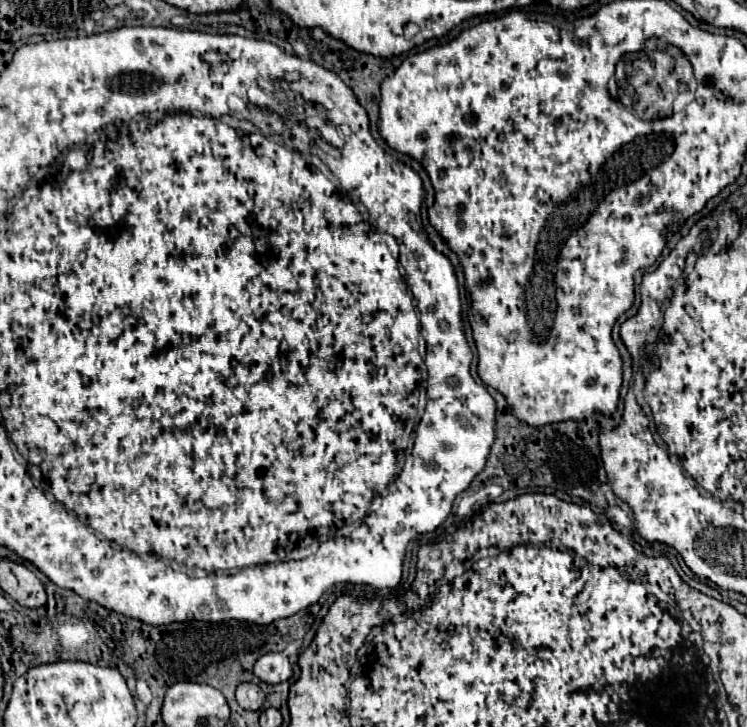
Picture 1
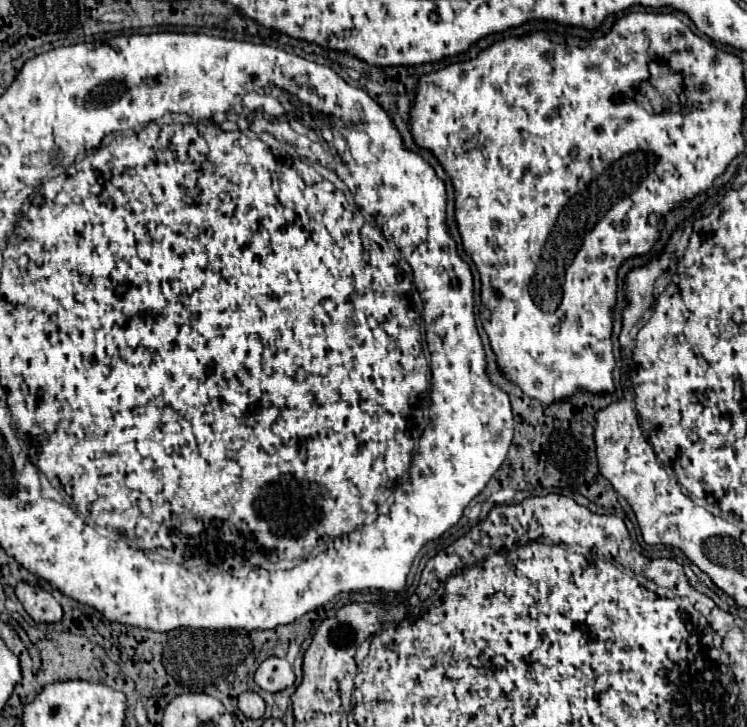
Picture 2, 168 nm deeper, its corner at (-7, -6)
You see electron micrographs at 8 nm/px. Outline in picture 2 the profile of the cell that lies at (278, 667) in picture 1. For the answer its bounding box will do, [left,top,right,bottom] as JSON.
[254,656,294,692]

